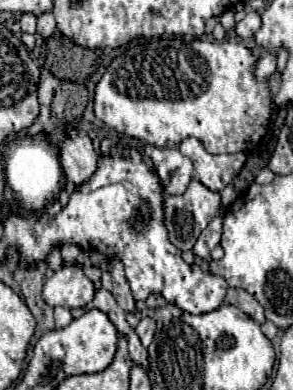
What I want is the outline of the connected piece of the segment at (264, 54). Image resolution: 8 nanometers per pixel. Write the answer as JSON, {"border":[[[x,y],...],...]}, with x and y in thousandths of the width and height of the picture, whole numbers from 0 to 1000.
{"border":[[[884,126],[877,141],[891,146],[891,156],[884,156],[877,177],[870,177],[877,197],[891,197],[891,203],[898,203],[898,197],[925,197],[925,192],[939,187],[939,177],[945,177],[945,146],[939,146],[932,136],[904,131],[904,126]]]}

